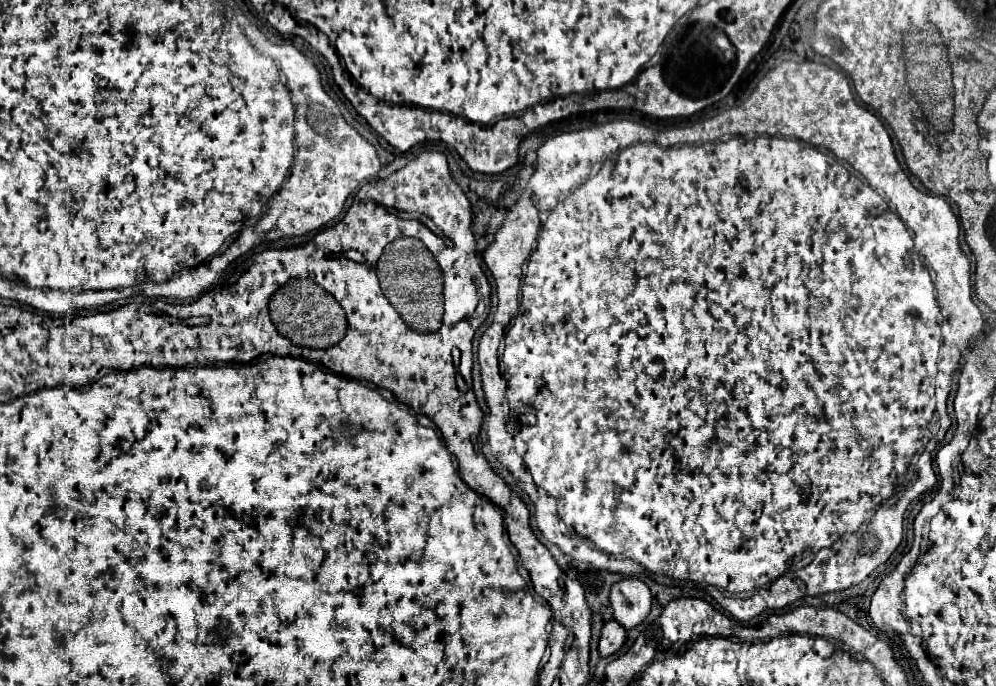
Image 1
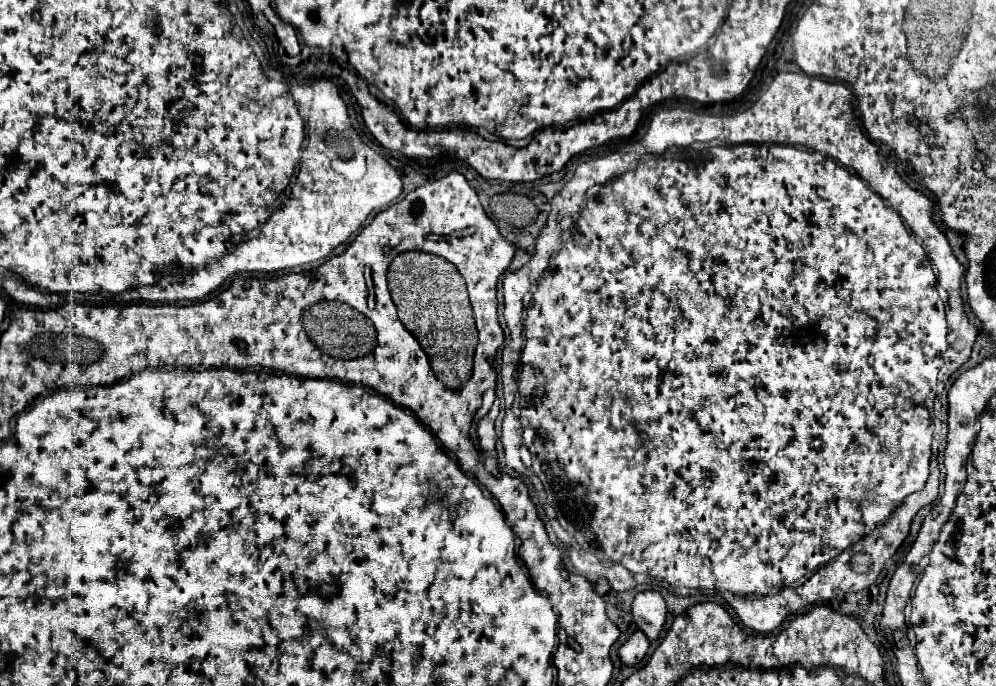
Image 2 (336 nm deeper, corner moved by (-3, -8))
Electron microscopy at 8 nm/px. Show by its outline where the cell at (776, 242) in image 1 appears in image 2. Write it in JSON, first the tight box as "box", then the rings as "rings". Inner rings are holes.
{"box":[500,73,978,633],"rings":[[[778,73],[768,91],[750,109],[730,117],[712,117],[684,109],[662,109],[654,115],[644,139],[628,142],[622,149],[609,152],[605,156],[592,163],[582,163],[576,169],[574,177],[554,195],[552,211],[548,215],[546,225],[536,237],[536,249],[528,265],[504,275],[504,319],[512,337],[512,343],[508,343],[502,351],[502,385],[506,415],[500,439],[504,445],[504,459],[508,467],[528,477],[532,483],[538,481],[537,471],[546,469],[550,477],[552,503],[538,504],[536,508],[550,541],[567,555],[565,559],[570,563],[569,572],[587,579],[588,575],[606,577],[615,591],[634,589],[638,585],[638,579],[634,575],[646,577],[646,583],[640,585],[658,586],[656,579],[662,579],[672,587],[724,589],[734,595],[734,599],[730,599],[730,607],[736,611],[740,621],[758,633],[770,633],[778,629],[788,615],[794,615],[800,609],[814,605],[816,601],[822,603],[840,593],[862,591],[870,587],[884,569],[884,563],[908,537],[910,521],[918,513],[918,509],[938,497],[940,469],[934,467],[934,461],[928,477],[928,465],[932,455],[930,441],[934,431],[932,407],[936,397],[936,379],[946,359],[942,377],[942,381],[946,383],[946,379],[962,363],[968,361],[978,337],[978,327],[968,321],[960,295],[960,285],[966,269],[954,257],[944,233],[932,219],[934,201],[922,191],[908,187],[896,171],[896,161],[886,155],[880,145],[872,143],[862,133],[862,127],[854,117],[852,93],[848,87],[844,87],[842,83],[830,83],[816,77],[808,77],[804,73]],[[694,141],[726,147],[685,149]],[[744,143],[780,145],[737,145]],[[670,145],[678,145],[683,149],[666,151],[662,155],[648,155],[646,159],[638,161],[644,153],[660,153]],[[788,145],[804,146],[814,151],[802,151]],[[830,158],[852,167],[862,179],[872,185],[876,193],[856,173],[844,169]],[[632,161],[638,161],[634,169],[630,169]],[[610,177],[612,181],[608,181]],[[592,185],[596,187],[590,189]],[[584,193],[586,199],[583,209],[580,209]],[[882,197],[890,201],[892,209],[882,201]],[[573,211],[578,211],[578,215]],[[902,221],[908,225],[908,229],[912,229],[914,235],[922,239],[924,249],[920,243],[914,241],[914,235],[904,227]],[[560,228],[566,231],[560,231]],[[924,251],[928,253],[932,265],[938,269],[938,283],[948,291],[950,311],[946,311],[946,317],[944,301],[938,297],[936,291],[936,275]],[[530,289],[533,291],[532,296],[522,315],[522,299]],[[944,351],[946,355],[942,359]],[[541,464],[542,468],[535,468]],[[880,523],[884,525],[878,527]]]}

